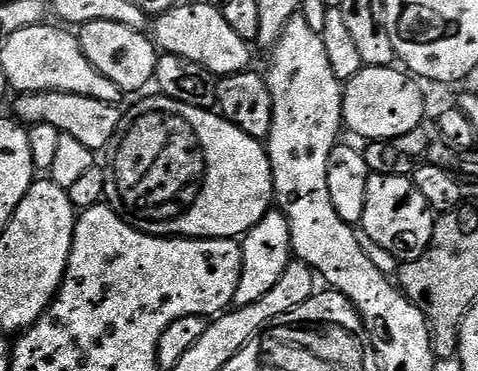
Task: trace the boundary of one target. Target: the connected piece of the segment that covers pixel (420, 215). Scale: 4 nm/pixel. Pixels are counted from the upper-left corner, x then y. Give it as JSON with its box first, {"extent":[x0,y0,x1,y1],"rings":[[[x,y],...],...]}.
{"extent":[361,175,437,261],"rings":[[[379,175],[369,177],[365,195],[365,213],[361,224],[362,234],[373,237],[381,249],[389,249],[400,261],[420,259],[431,250],[431,238],[435,232],[437,212],[425,201],[414,178],[403,175]]]}

